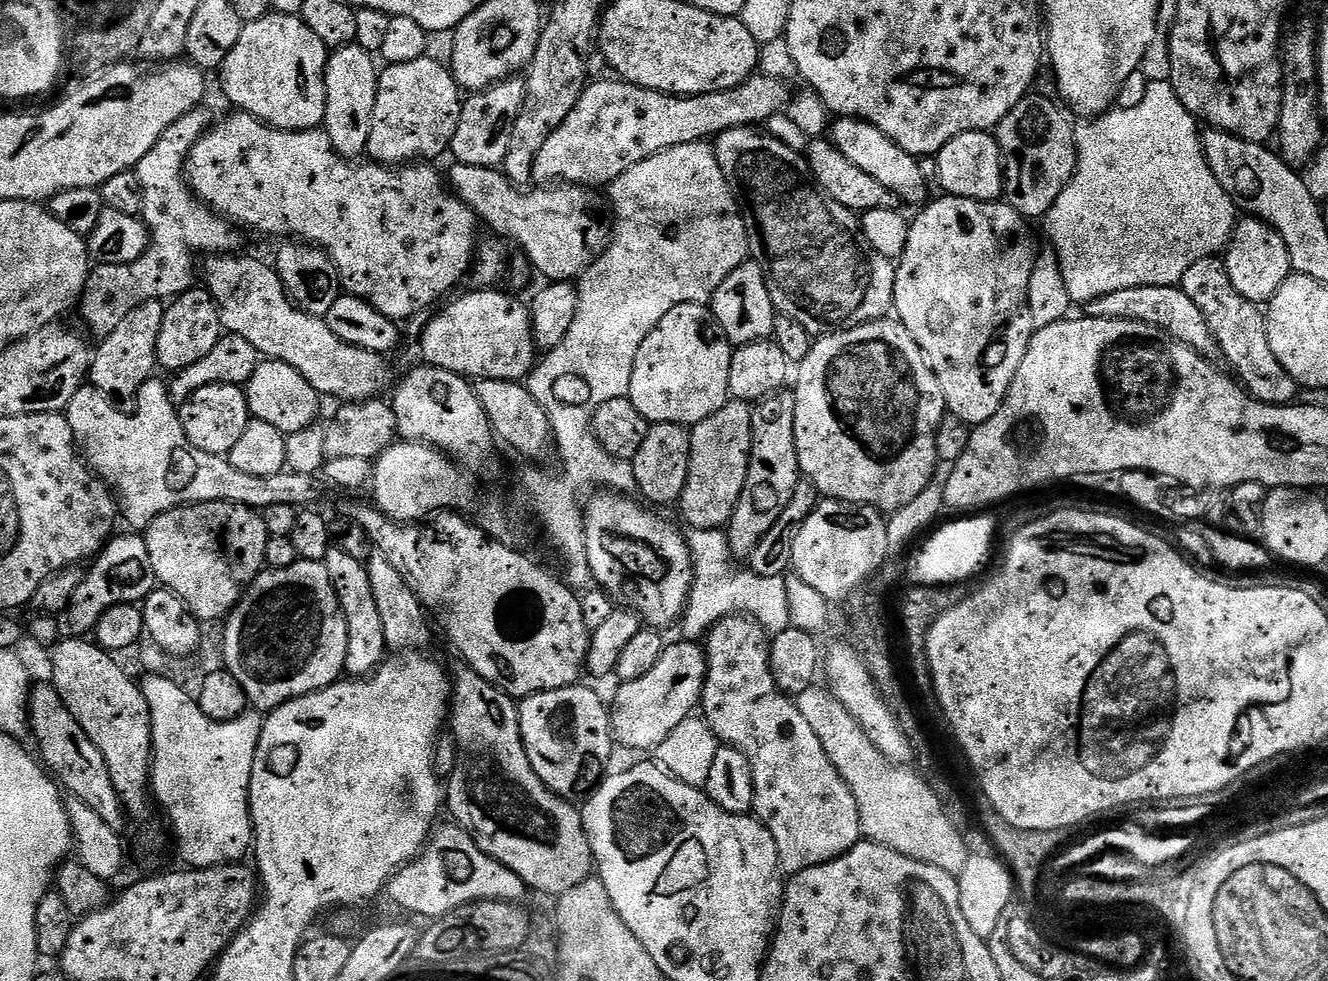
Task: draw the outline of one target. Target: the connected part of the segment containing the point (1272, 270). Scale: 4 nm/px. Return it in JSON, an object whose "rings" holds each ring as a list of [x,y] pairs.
{"rings":[[[1244,218],[1237,223],[1228,241],[1226,263],[1230,282],[1234,282],[1234,290],[1238,290],[1242,298],[1257,306],[1267,305],[1274,294],[1278,294],[1278,286],[1282,286],[1282,282],[1293,275],[1290,250],[1286,250],[1286,242],[1282,242],[1282,238],[1270,225],[1255,218]]]}

